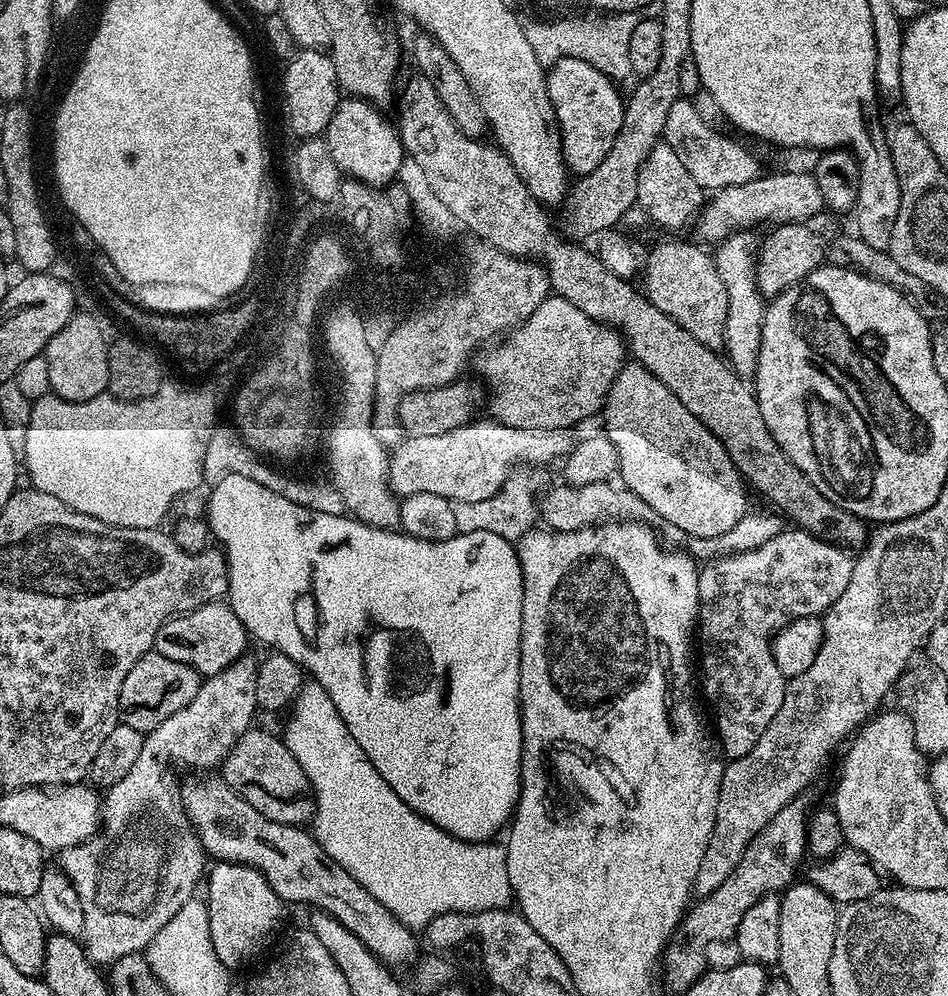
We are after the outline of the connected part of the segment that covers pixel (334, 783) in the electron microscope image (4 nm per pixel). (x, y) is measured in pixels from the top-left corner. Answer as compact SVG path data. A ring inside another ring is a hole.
M305 683L292 701L288 714L288 725L282 731L282 739L290 754L298 758L298 766L302 766L316 801L316 813L310 821L316 841L330 858L334 858L334 862L338 862L338 866L342 866L342 870L346 870L346 874L354 877L386 910L390 910L390 914L397 916L410 929L424 930L432 919L447 912L476 913L509 907L513 894L508 877L507 847L503 843L454 838L406 806L406 802L390 790L382 774L374 770L370 758L366 758L366 750L354 742L354 734L346 730L338 706L330 702L330 694L321 684Z

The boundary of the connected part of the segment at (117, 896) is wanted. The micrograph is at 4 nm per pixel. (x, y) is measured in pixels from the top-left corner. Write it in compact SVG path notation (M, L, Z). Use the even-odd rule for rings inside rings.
M245 654L239 660L235 660L230 666L226 666L226 670L222 670L216 676L207 677L201 683L198 694L194 694L194 702L190 702L190 706L186 706L182 710L178 710L178 714L170 714L170 718L166 718L166 722L162 722L153 732L147 733L142 746L142 754L138 754L138 762L134 762L134 767L130 769L130 774L126 774L126 778L122 778L122 782L118 782L113 788L107 789L102 796L102 823L99 825L99 831L96 835L90 837L82 844L67 848L59 853L59 867L68 875L70 882L74 886L74 890L78 890L78 898L84 907L84 930L82 933L82 943L87 951L88 959L97 966L111 966L118 958L126 958L128 954L135 952L143 953L147 949L148 944L154 938L154 934L158 934L158 930L162 930L162 926L166 926L166 922L170 922L170 918L174 918L174 914L178 914L178 910L182 910L182 906L187 900L193 899L197 895L196 883L200 880L200 875L205 875L206 864L204 868L204 860L206 861L206 853L202 842L197 838L192 830L192 823L188 821L188 816L184 812L184 805L181 797L178 795L178 784L176 788L176 780L172 777L172 768L168 764L197 764L200 768L208 768L204 770L212 770L215 766L223 765L224 759L228 757L228 751L236 744L236 739L253 727L252 720L258 713L258 705L256 702L256 683L258 682L257 657L251 654Z

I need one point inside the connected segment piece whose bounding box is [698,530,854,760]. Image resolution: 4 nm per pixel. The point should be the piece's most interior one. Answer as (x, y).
(746, 599)

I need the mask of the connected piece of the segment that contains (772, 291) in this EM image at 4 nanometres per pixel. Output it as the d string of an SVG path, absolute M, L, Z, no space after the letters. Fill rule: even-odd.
M821 210L817 216L811 216L805 220L792 220L788 224L778 224L771 229L768 241L755 253L756 261L756 289L761 296L771 298L779 292L785 292L790 286L794 286L806 274L825 263L828 248L838 235L835 215Z

